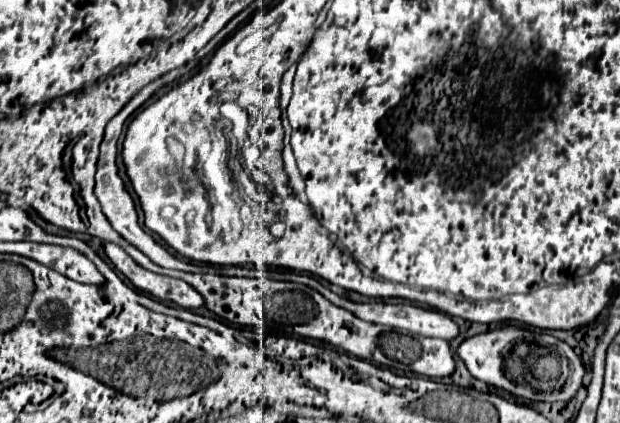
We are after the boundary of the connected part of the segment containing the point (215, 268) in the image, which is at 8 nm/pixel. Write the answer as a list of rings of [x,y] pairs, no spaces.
[[[186,65],[186,67],[180,67],[180,69],[174,69],[174,71],[170,71],[170,73],[166,73],[166,75],[162,75],[160,79],[156,79],[156,81],[152,81],[152,83],[148,83],[144,89],[140,89],[122,109],[120,109],[120,113],[116,115],[116,117],[112,117],[110,121],[108,121],[108,125],[106,125],[106,133],[104,133],[104,141],[102,141],[102,145],[100,145],[100,159],[98,159],[98,171],[96,171],[96,197],[98,197],[98,201],[100,201],[100,205],[102,205],[102,211],[104,211],[104,215],[108,217],[108,221],[112,223],[112,227],[128,241],[128,243],[132,243],[134,247],[138,247],[144,255],[148,255],[150,257],[150,261],[154,261],[156,265],[160,265],[160,267],[170,267],[170,269],[180,269],[180,271],[188,271],[188,273],[215,273],[218,275],[224,276],[238,276],[238,277],[251,277],[251,276],[243,276],[246,274],[246,271],[249,270],[252,272],[252,276],[254,276],[254,271],[258,271],[258,277],[260,276],[260,272],[262,273],[262,269],[256,269],[254,265],[212,265],[212,263],[200,263],[200,261],[190,261],[190,259],[180,259],[176,255],[172,255],[172,253],[168,253],[160,243],[156,243],[154,241],[154,237],[150,235],[150,233],[146,233],[142,227],[140,227],[140,223],[138,223],[138,211],[136,211],[136,203],[134,203],[134,199],[132,199],[132,195],[126,191],[126,185],[124,185],[124,181],[118,177],[118,167],[116,167],[116,143],[118,143],[118,137],[120,137],[120,133],[122,133],[122,125],[124,125],[124,121],[154,93],[154,91],[158,91],[162,85],[166,85],[166,83],[170,83],[170,81],[174,81],[174,79],[178,79],[180,75],[184,75],[186,71],[190,69],[190,65]]]

